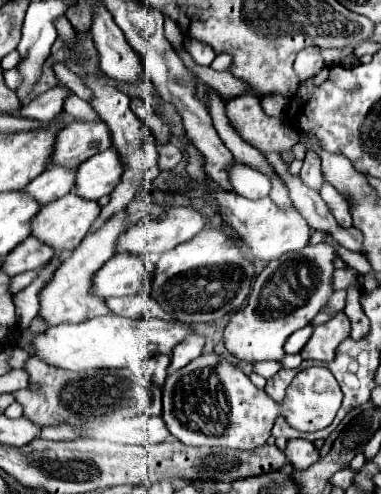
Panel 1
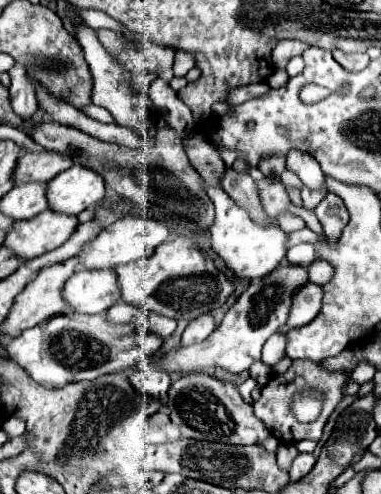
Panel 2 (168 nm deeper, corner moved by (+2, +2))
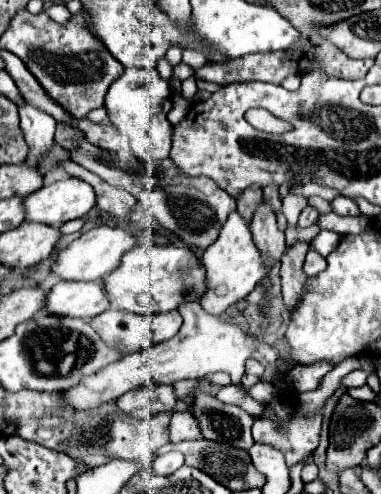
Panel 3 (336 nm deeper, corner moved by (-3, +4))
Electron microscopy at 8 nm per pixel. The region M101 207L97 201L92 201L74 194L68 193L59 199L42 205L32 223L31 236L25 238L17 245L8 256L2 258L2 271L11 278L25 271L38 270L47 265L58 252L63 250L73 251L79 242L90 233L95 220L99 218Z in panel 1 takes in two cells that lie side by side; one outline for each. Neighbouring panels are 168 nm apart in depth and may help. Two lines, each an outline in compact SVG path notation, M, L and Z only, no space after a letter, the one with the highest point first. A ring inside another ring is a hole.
M71 192L51 203L42 205L40 212L33 219L31 236L37 237L43 243L48 243L57 253L63 250L72 252L90 233L100 213L101 207L97 201L85 199Z
M35 236L25 238L8 256L2 258L2 271L11 278L25 271L38 270L47 265L57 252Z

